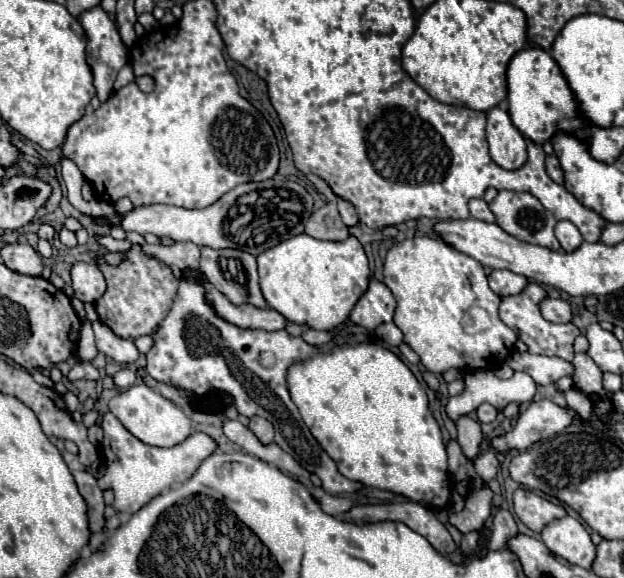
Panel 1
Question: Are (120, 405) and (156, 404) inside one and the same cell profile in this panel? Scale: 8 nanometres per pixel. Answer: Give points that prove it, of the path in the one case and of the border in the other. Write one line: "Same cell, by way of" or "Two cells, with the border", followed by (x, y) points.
Same cell, by way of (138, 403)

